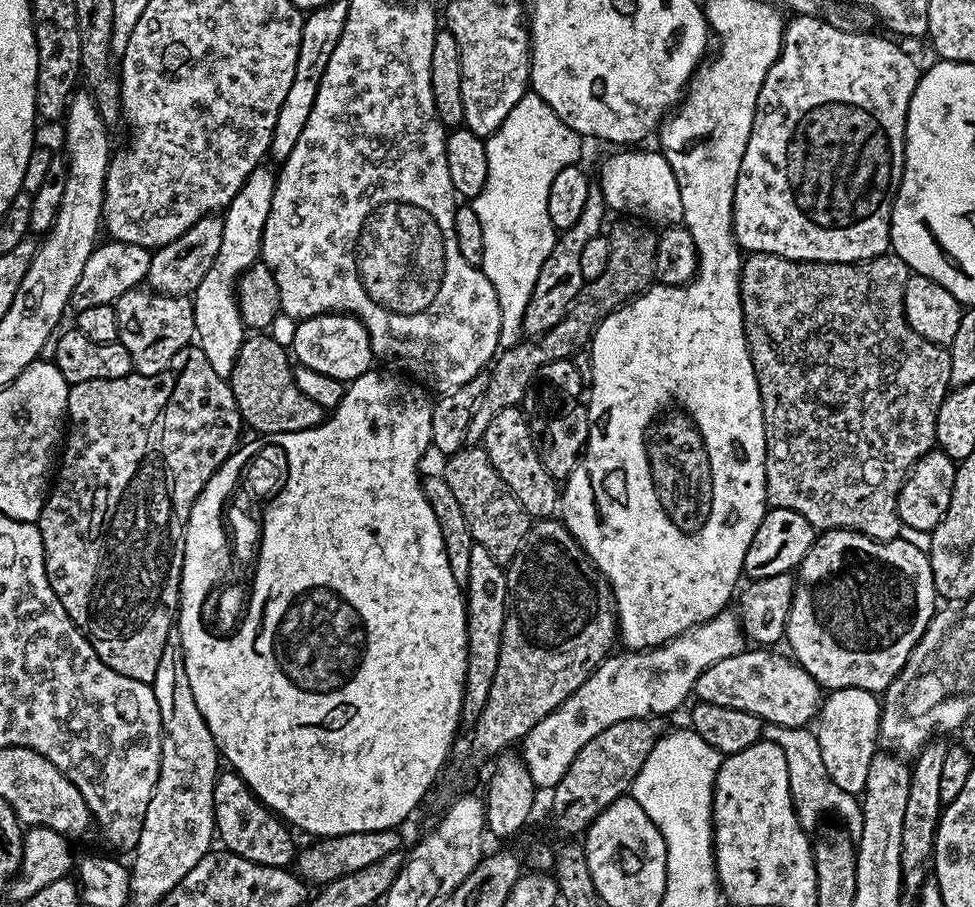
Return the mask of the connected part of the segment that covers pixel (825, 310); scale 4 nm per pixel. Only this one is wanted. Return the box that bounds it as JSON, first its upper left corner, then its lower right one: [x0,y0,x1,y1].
[740,252,950,540]

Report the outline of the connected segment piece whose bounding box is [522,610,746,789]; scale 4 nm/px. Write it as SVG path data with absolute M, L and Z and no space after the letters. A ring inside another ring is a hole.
M725 610L705 624L696 624L681 636L675 636L666 644L658 644L654 648L628 650L625 656L609 655L602 661L588 680L566 698L559 708L555 708L538 726L534 726L522 741L522 759L526 770L530 770L530 778L539 788L555 789L557 782L570 770L570 762L590 742L606 730L606 726L614 726L614 722L642 720L645 718L664 718L667 712L680 708L687 696L693 695L698 674L714 662L722 662L722 658L730 658L734 654L745 651L746 637L744 629L735 615Z

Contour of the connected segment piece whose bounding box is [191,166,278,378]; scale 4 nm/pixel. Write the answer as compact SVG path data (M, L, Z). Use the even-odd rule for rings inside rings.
M261 166L248 175L246 182L242 182L242 190L238 190L228 207L223 209L222 247L214 257L214 266L210 266L206 278L202 278L198 290L191 297L198 347L206 354L214 374L225 378L234 370L246 339L246 329L236 301L236 283L251 264L261 259L262 234L266 230L266 218L270 218L270 202L274 198L277 177L273 169L271 172L267 166Z

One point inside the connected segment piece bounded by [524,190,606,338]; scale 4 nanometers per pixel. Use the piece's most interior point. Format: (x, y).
(560, 280)

